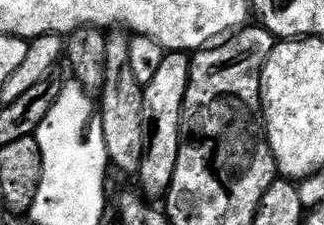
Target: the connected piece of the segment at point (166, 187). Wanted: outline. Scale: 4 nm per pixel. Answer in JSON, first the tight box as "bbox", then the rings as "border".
{"bbox":[137,52,191,197],"border":[[[167,52],[153,80],[144,87],[145,111],[149,114],[149,136],[147,150],[141,162],[137,180],[143,183],[142,195],[166,197],[171,191],[175,167],[181,163],[179,131],[185,128],[183,103],[191,77],[191,56],[186,52]]]}

